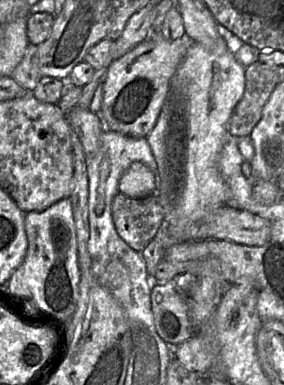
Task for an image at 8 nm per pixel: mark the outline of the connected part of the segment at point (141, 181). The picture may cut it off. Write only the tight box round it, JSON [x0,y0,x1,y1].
[119,162,156,198]

